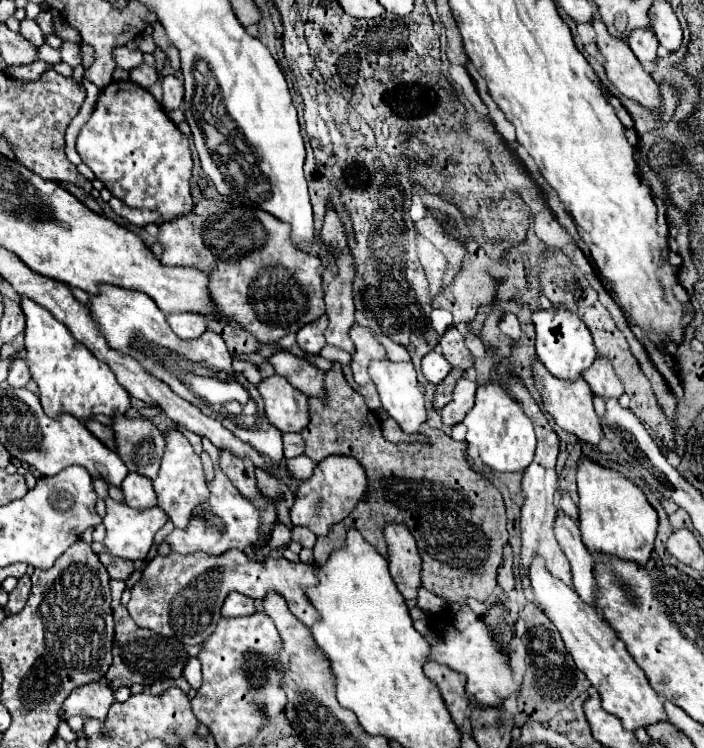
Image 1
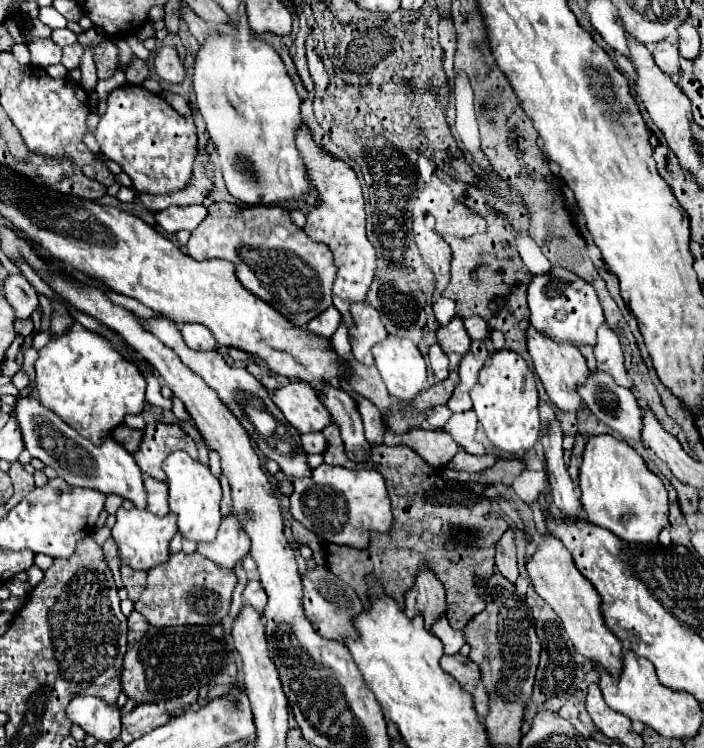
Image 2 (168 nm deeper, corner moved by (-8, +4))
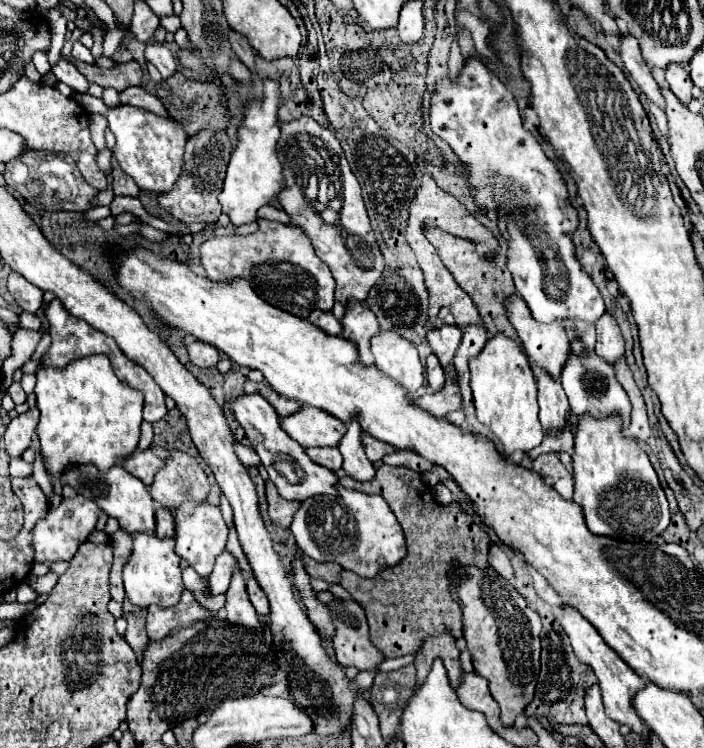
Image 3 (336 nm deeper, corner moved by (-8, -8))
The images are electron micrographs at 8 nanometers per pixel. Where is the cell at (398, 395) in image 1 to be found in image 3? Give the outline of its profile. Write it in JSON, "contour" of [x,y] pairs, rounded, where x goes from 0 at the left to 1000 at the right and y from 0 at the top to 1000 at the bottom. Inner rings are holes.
{"contour":[[[540,441],[528,449],[528,473],[534,489],[554,505],[563,505],[582,527],[602,516],[602,489],[597,487],[594,468],[565,444]]]}

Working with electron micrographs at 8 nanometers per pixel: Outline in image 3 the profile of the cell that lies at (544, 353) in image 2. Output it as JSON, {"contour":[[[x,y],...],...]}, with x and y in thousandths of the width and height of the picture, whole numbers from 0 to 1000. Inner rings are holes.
{"contour":[[[730,393],[724,396],[719,404],[719,420],[722,420],[722,428],[727,430],[727,436],[733,439],[741,460],[744,460],[744,468],[750,473],[750,479],[756,481],[759,489],[767,489],[770,495],[776,495],[781,503],[787,505],[795,505],[795,492],[801,489],[801,481],[807,476],[807,468],[810,468],[810,455],[801,444],[801,436],[790,428],[790,430],[781,430],[781,433],[770,433],[770,430],[761,430],[753,420],[753,412],[747,409],[747,404]]]}

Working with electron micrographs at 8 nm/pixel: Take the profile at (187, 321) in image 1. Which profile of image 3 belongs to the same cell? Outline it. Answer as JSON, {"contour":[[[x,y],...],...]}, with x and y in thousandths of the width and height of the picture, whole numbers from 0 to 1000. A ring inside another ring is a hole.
{"contour":[[[276,457],[276,460],[267,460],[267,473],[270,473],[270,484],[276,489],[284,489],[284,492],[304,492],[307,484],[313,481],[310,479],[310,468],[298,460],[290,460],[290,457]]]}

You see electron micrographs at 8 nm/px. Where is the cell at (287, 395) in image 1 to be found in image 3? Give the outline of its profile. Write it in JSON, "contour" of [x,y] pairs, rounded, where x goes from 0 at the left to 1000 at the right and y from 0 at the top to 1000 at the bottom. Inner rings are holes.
{"contour":[[[432,543],[426,551],[401,559],[401,572],[429,599],[480,596],[491,578],[486,561],[477,561],[474,556],[466,556],[466,551],[455,551],[443,543]]]}

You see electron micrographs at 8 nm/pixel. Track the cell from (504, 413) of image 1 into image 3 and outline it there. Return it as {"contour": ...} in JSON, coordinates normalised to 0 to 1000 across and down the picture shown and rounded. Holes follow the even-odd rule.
{"contour":[[[702,447],[685,465],[682,473],[665,481],[668,484],[668,519],[673,529],[673,543],[676,543],[676,556],[685,567],[690,567],[702,583],[713,594],[713,607],[724,610],[730,602],[753,604],[759,596],[770,591],[770,567],[764,561],[764,535],[761,535],[761,508],[750,484],[747,471],[739,468],[739,460],[730,455],[719,452],[716,447]]]}

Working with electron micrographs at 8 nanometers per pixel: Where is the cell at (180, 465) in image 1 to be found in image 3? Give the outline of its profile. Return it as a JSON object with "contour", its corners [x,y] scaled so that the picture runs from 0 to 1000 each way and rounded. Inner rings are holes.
{"contour":[[[261,671],[247,684],[247,693],[250,693],[250,741],[261,746],[281,765],[284,773],[295,773],[304,759],[304,749],[310,741],[318,738],[324,719],[324,703],[313,682],[307,676],[298,676],[295,671],[290,674]]]}

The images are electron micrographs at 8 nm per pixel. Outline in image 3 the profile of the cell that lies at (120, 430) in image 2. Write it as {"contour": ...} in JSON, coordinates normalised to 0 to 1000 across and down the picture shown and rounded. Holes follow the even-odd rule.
{"contour":[[[202,602],[202,604],[190,604],[188,610],[182,610],[173,623],[193,636],[196,642],[202,642],[207,650],[216,647],[219,636],[224,628],[233,626],[233,615],[227,615],[224,610],[216,607],[216,602]]]}

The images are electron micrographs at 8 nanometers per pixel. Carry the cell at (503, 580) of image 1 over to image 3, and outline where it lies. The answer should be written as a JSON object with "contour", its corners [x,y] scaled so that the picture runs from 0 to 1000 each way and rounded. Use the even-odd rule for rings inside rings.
{"contour":[[[696,727],[696,735],[693,735],[693,754],[710,765],[713,770],[722,770],[719,775],[724,775],[724,770],[730,773],[730,762],[727,762],[727,754],[722,749],[722,743],[716,741],[713,733],[707,733],[705,727]]]}

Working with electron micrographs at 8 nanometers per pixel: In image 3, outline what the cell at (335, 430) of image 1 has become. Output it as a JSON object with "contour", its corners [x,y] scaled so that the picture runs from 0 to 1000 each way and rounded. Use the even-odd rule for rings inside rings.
{"contour":[[[540,623],[528,644],[511,647],[500,639],[486,639],[483,650],[543,663],[565,693],[580,727],[580,741],[568,749],[568,754],[548,759],[531,773],[514,773],[491,762],[486,765],[486,783],[520,816],[526,853],[534,866],[540,866],[548,880],[565,880],[594,872],[605,850],[639,845],[645,853],[656,853],[656,818],[639,799],[636,767],[642,754],[653,754],[653,759],[668,754],[679,759],[693,757],[690,741],[696,719],[690,709],[668,687],[659,687],[651,671],[625,676],[614,666],[614,658],[605,655],[597,634],[580,626]]]}

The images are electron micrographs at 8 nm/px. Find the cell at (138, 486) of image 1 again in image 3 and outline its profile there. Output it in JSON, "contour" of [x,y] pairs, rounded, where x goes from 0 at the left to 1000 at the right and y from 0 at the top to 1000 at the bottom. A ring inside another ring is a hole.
{"contour":[[[236,679],[222,682],[222,717],[224,719],[244,719],[247,717],[247,693]]]}

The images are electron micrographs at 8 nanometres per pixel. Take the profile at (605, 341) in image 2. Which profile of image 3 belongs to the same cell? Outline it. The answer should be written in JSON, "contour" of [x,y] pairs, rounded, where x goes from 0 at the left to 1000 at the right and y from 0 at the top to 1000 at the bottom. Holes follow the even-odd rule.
{"contour":[[[858,417],[847,430],[847,473],[872,487],[886,473],[886,452],[875,425]]]}

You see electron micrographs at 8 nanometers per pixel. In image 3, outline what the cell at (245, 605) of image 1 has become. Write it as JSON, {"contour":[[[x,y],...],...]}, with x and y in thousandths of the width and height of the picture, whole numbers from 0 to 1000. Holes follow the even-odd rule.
{"contour":[[[355,773],[355,775],[349,778],[349,783],[352,783],[352,797],[355,797],[355,805],[358,805],[358,810],[364,813],[366,824],[378,826],[378,824],[381,824],[381,818],[384,818],[384,810],[381,810],[381,799],[378,799],[375,789],[369,786],[369,781],[366,781],[361,773]]]}

